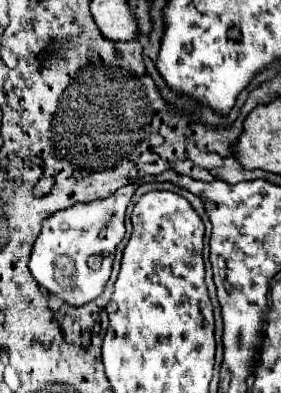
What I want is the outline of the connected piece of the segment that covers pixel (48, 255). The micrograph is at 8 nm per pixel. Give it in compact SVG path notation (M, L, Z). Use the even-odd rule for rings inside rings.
M131 186L115 192L109 198L77 202L71 208L47 216L41 234L33 244L29 260L29 270L35 280L71 306L83 306L95 300L109 280L115 248L125 236L123 220L129 200ZM97 256L101 256L101 262L97 262Z

